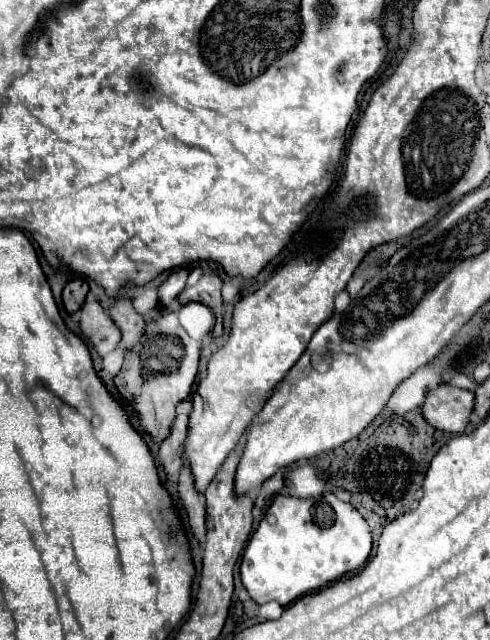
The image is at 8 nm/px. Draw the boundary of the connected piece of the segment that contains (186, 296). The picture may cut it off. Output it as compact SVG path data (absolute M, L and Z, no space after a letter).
M205 272L201 276L201 280L193 286L193 288L185 288L179 294L179 302L187 304L187 302L201 302L205 306L209 306L217 318L215 328L213 328L213 336L221 336L223 334L223 298L221 298L221 278L217 272Z

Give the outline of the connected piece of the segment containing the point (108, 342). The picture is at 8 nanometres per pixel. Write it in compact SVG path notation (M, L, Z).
M97 300L83 304L79 324L83 334L95 344L101 356L115 350L121 342L121 332L117 330L117 324L113 322L113 318L109 318L109 314Z

